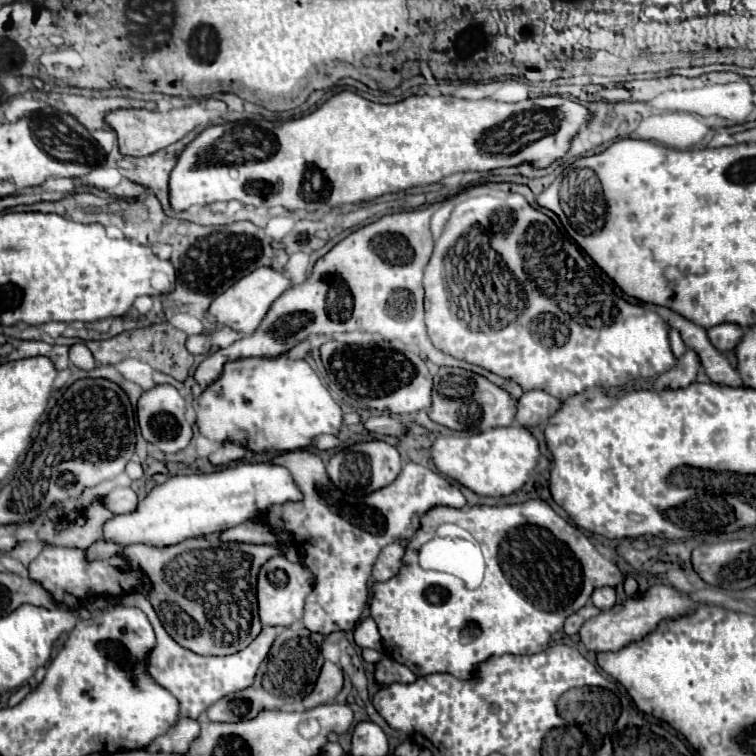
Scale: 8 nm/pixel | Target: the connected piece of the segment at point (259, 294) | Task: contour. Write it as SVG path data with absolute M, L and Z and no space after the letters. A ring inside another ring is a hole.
M260 267L260 269L256 269L254 273L242 277L240 281L236 281L236 283L234 283L230 289L226 289L220 297L216 297L216 299L212 301L208 313L214 315L220 325L226 325L226 327L234 329L234 331L240 333L240 335L248 335L248 333L252 333L252 331L260 325L260 321L262 321L262 317L266 315L266 311L270 309L270 305L272 305L290 285L292 285L292 283L290 283L290 279L284 277L284 273L274 271L274 269L270 269L270 267Z

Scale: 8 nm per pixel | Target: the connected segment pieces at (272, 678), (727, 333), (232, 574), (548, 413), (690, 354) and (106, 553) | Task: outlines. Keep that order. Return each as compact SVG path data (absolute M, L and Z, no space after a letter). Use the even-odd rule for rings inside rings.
M302 621L280 629L280 633L270 649L268 659L258 669L254 685L250 685L244 691L222 697L220 701L216 701L214 705L208 707L206 717L210 721L228 721L228 723L254 719L262 709L282 709L282 707L292 705L294 701L302 699L304 695L308 695L310 689L314 687L314 681L318 679L320 667L324 663L322 653L320 653L322 639L324 637L320 633L308 631Z
M722 323L722 325L708 329L708 337L710 337L712 345L724 355L734 351L734 347L742 339L742 335L744 335L744 331L738 325L732 325L732 323Z
M196 537L164 549L128 545L124 557L148 575L152 583L148 599L174 641L198 655L232 655L248 647L262 631L256 603L260 567L270 557L284 555L286 551L286 543L252 545Z
M540 389L526 391L518 401L516 421L522 427L540 425L540 423L548 421L560 409L560 405L562 405L560 399L548 395L546 391L540 391Z
M686 351L678 361L676 365L662 373L656 381L654 381L654 389L656 391L662 391L662 389L684 389L688 387L690 383L696 381L696 373L698 373L698 355L694 351Z
M98 541L90 549L86 549L86 557L90 557L90 559L106 559L106 557L112 557L112 555L122 555L122 547L116 545L116 543Z

